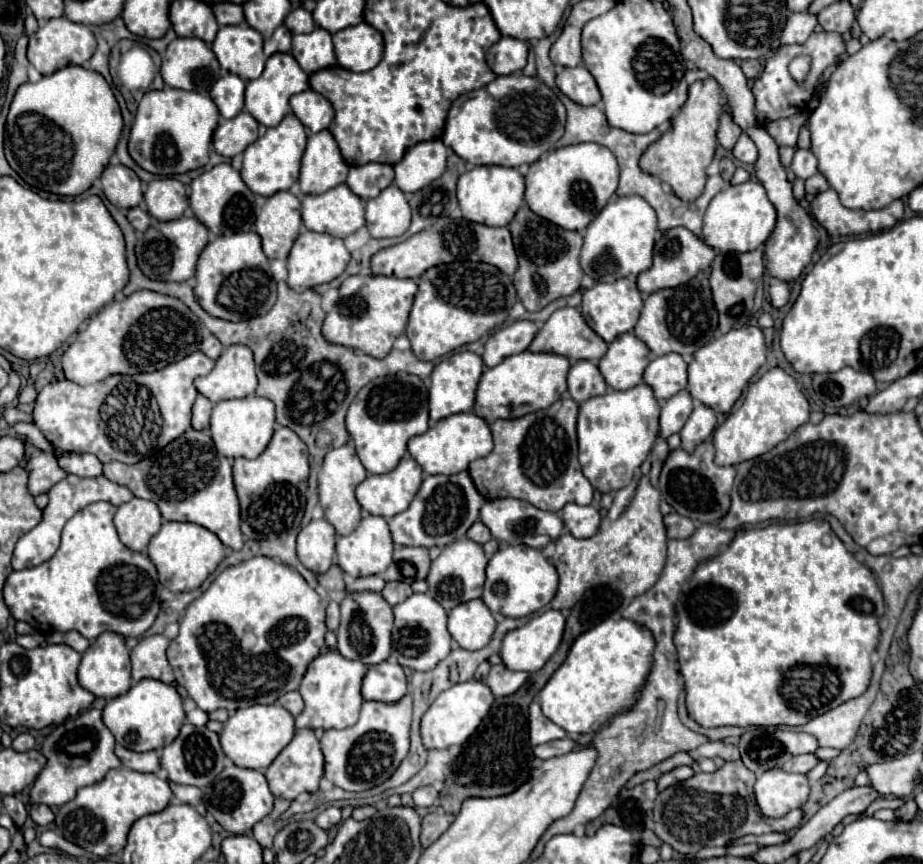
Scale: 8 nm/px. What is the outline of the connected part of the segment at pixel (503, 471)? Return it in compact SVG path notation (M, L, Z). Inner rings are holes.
M558 399L548 409L524 415L520 419L494 421L490 425L494 437L492 453L472 461L468 467L468 473L480 495L486 499L522 499L538 509L554 513L566 503L590 505L594 487L584 477L578 463L576 415L576 401Z

